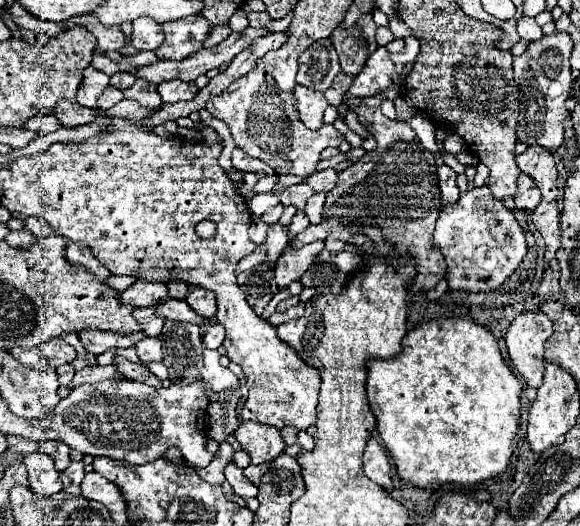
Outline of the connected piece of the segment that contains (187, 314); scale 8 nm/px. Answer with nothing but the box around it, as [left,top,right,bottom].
[159,300,217,330]

